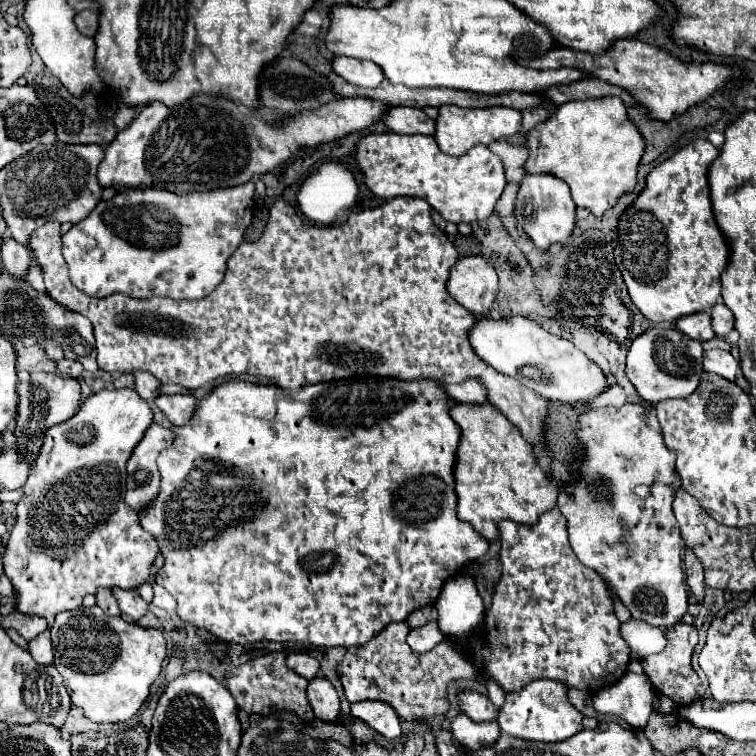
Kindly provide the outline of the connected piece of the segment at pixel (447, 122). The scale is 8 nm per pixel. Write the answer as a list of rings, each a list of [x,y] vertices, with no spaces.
[[[441,106],[439,116],[435,120],[435,142],[441,148],[441,152],[449,156],[461,156],[465,150],[485,144],[489,146],[491,142],[513,136],[521,130],[521,112],[511,110],[505,106],[491,106],[491,108],[457,108],[457,106]]]

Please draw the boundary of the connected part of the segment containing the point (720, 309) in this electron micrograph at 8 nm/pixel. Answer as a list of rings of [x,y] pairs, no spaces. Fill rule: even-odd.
[[[715,304],[711,310],[711,318],[713,318],[713,330],[719,338],[727,336],[733,330],[733,312],[725,306],[725,304]]]

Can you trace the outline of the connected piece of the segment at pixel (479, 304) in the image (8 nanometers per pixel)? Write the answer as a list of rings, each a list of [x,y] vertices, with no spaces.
[[[483,256],[459,258],[451,268],[447,292],[469,312],[489,312],[497,296],[497,274]]]

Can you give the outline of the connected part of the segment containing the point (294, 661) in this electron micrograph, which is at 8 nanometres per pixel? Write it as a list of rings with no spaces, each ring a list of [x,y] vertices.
[[[303,652],[289,654],[287,664],[289,664],[289,668],[293,668],[297,674],[301,674],[307,680],[313,680],[319,672],[319,660],[309,654],[303,654]]]

